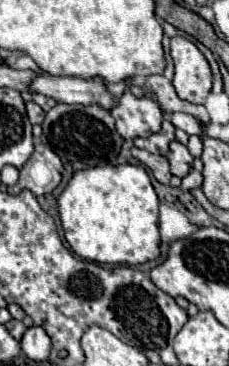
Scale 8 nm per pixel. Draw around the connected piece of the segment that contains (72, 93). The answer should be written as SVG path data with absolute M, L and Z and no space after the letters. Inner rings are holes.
M38 75L30 89L34 93L48 95L58 103L98 103L104 109L112 109L116 99L104 89L102 79L78 79L78 77L52 77L52 75Z

